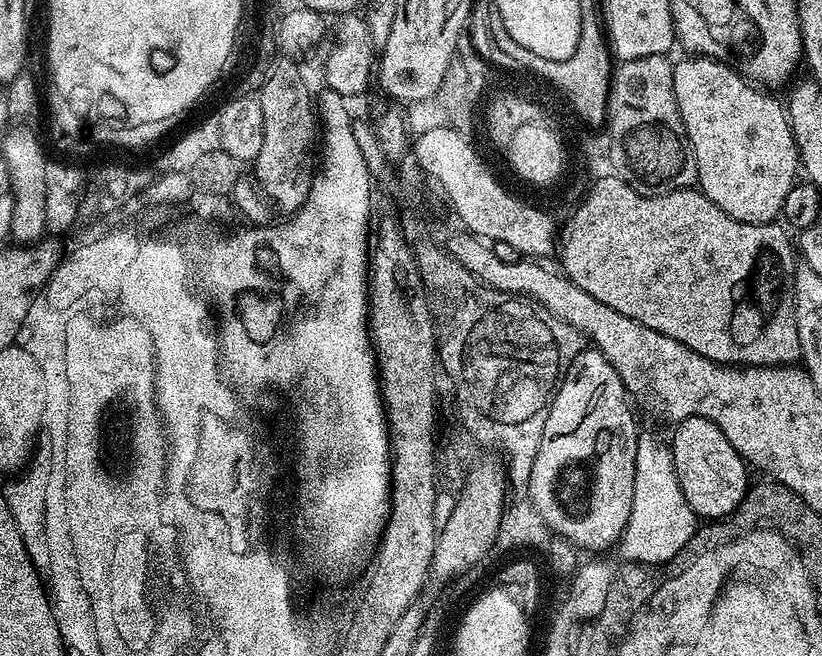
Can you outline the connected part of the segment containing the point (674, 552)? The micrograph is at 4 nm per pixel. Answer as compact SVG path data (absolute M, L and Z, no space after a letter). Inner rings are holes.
M641 433L636 441L634 499L627 526L620 535L619 559L634 564L666 564L675 561L697 527L697 514L686 500L673 468L671 447L652 434Z

